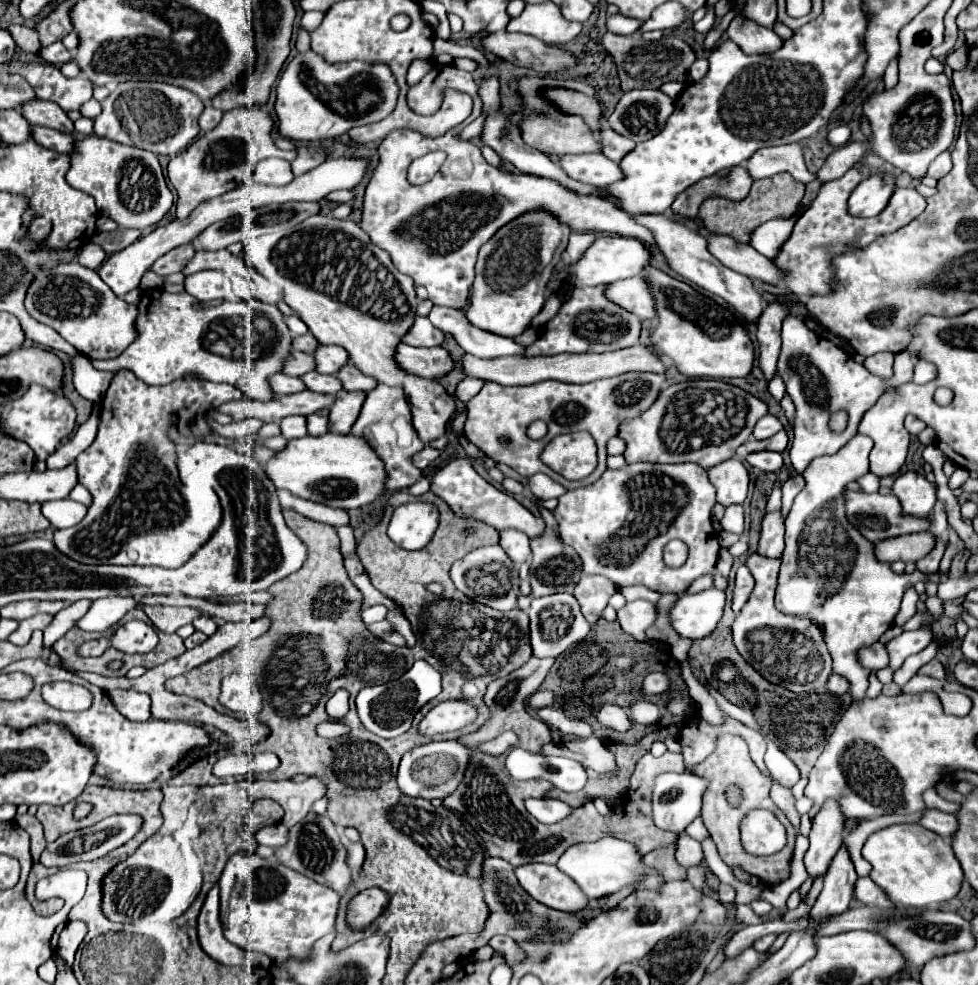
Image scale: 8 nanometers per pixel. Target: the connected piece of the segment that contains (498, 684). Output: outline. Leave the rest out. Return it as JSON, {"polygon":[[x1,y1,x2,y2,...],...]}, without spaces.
{"polygon":[[532,657,526,665,522,665,520,669,516,669,514,673,508,673,506,677,492,681,492,683,488,685,488,691,486,691,486,697,484,697,486,705,488,705,490,711,492,711,490,721,488,721,484,727,480,727,476,733,460,737,460,741,466,743,466,745,478,745,478,743,484,743,484,741,488,741,488,739,498,737,498,735,504,733,504,731,512,731,512,729,514,729,514,733,518,733,520,739,532,739,532,749,542,749,546,743,550,743,550,741,552,741,552,737,550,737,550,727,548,727,544,721,534,719,534,717,526,711,526,699,528,699,532,693,538,691,538,687,542,685,542,681,544,681,544,677,546,677,546,673,550,671,552,665,554,665,554,659,536,659,536,657]]}

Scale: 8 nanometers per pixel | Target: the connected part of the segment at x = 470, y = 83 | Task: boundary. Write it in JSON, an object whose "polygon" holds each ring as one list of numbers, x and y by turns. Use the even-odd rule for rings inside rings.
{"polygon":[[434,65,432,71,414,87,410,87,406,99,410,109,420,115,432,115,440,109,444,99,444,89,456,89,468,93,474,99,472,115,464,121,466,125,472,123,482,111,482,99,478,95,478,85,470,73,460,71,454,65]]}

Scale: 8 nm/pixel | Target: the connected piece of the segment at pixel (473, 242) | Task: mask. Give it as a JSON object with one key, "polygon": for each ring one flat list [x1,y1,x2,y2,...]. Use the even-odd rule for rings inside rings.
{"polygon":[[458,125,456,129,450,129,448,133,444,133,442,137,436,137,436,139,424,137,422,133,412,131,412,129,392,131,378,147,380,165,376,167,376,171,374,171,368,187,366,187,364,203,362,203,360,227,370,235,374,245,378,245,380,249,384,249,390,255,390,259,394,261,394,265,400,273,412,277,416,285,422,285,428,289,430,301,434,305,464,309,468,303,472,281,474,281,474,265,476,265,478,249,502,225,510,223,514,217,518,217,530,209,546,209,574,231,616,233,616,235,634,237,634,239,640,239,642,243,654,245,654,237,646,227,632,221,624,211,616,209,608,201,602,201,598,197,584,197,584,195,572,193,566,187,562,187,560,183,544,179,544,177,534,177,534,175,526,175,526,173,506,173,506,171,500,171,500,169,488,165,480,153,480,149,472,141,460,141,458,133,464,127,466,125],[438,149,448,153,442,169,432,177,432,181,418,185,418,187,410,185,406,181,408,165,416,157,422,157,428,151,438,151]]}

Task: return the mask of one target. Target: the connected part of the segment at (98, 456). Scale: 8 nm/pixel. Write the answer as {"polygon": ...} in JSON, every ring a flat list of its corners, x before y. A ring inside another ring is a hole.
{"polygon":[[122,369,122,373,116,373,106,395,104,395,104,401,102,401,102,413,100,413,100,427,98,427,98,435,94,439,94,443,84,449,78,457,76,457,76,467,78,467,78,481,92,493,94,501,92,505,88,507,88,513,86,517,70,527,70,529,58,529,54,533,54,543,58,547,58,551,62,551,64,555,68,555,70,559,76,559,80,563,110,563,110,565,156,565,156,567,180,567,184,565,214,533,214,529,218,529,220,521,222,521,222,507,220,507,220,501,218,501,218,495,214,493,214,489,200,489,200,487,186,487,182,485,182,481,178,483,178,469,176,469,176,445,174,441,170,441,166,437,166,429,168,429,168,421,171,421,171,426,175,426,175,420,179,418,181,414,190,415,189,418,202,418,204,414,209,413,212,410,218,409,222,403,228,403,228,401,238,401,242,399,242,391,236,389,236,387,230,387,230,385,222,385,222,383,210,383,210,381,194,381,194,377,190,377,190,381,172,381,170,385,146,385,144,381,138,381,138,377,134,377,134,373,130,373,128,369],[196,407,201,407,201,415,195,415]]}

